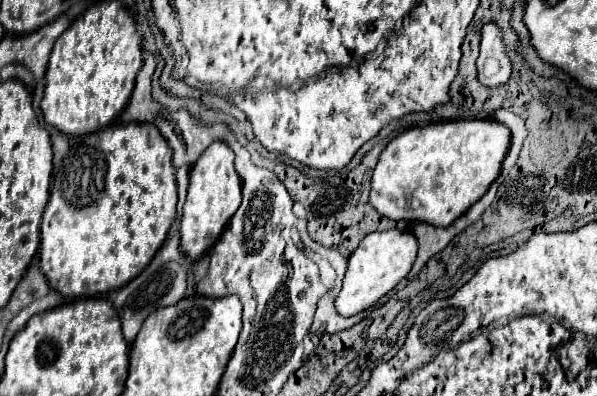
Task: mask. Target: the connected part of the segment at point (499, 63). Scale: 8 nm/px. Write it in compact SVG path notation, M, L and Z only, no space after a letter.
M493 22L485 24L481 30L477 72L477 80L483 86L501 86L511 76L511 62L505 54L503 36Z

